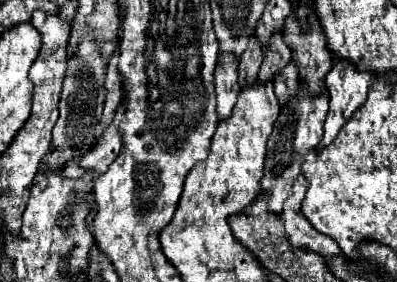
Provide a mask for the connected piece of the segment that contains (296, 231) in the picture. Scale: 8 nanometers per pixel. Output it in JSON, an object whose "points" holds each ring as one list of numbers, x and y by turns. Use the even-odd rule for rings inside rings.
{"points":[[294,188,292,194,284,202,284,210,280,212,280,218,286,226,288,240,298,248,306,248,306,250,312,250,312,252,322,254,322,256,340,254,338,244,330,236,314,230,312,224,306,220,306,216,300,210,302,198,304,198,304,190]]}

